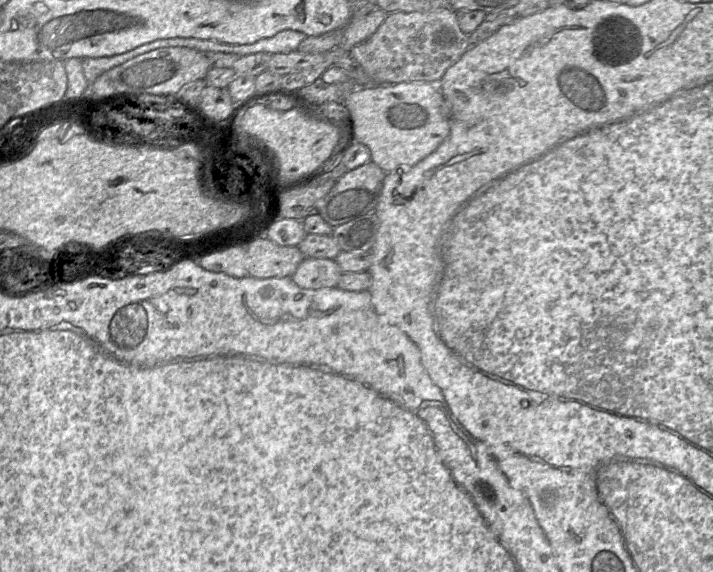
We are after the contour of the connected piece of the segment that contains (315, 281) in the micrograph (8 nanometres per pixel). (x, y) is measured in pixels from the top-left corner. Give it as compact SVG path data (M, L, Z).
M305 258L291 278L304 289L334 288L342 274L335 260Z

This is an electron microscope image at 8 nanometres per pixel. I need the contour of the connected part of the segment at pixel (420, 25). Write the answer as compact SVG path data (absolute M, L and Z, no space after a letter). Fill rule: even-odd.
M438 9L424 13L396 11L388 14L375 33L354 46L349 51L349 55L363 67L376 85L414 81L432 83L440 80L446 70L459 60L468 47L468 35L461 31L456 12L452 9Z

